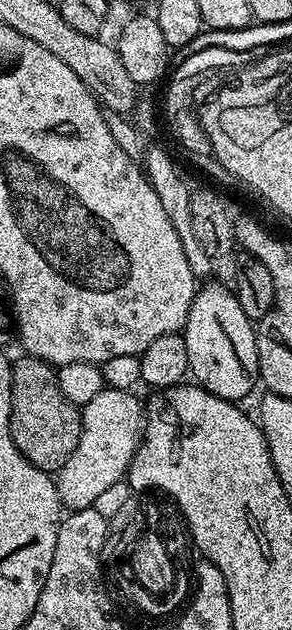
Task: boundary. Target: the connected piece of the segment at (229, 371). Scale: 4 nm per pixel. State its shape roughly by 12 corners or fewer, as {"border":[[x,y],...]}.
{"border":[[224,284],[196,291],[181,335],[190,375],[243,402],[257,328]]}

